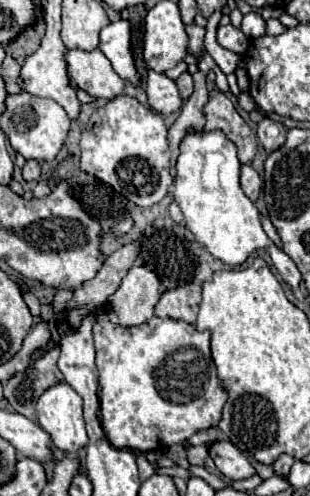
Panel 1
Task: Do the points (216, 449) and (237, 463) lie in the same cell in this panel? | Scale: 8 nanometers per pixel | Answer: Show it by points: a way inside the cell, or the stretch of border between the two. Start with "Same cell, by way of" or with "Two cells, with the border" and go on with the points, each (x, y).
Same cell, by way of (236, 457)

